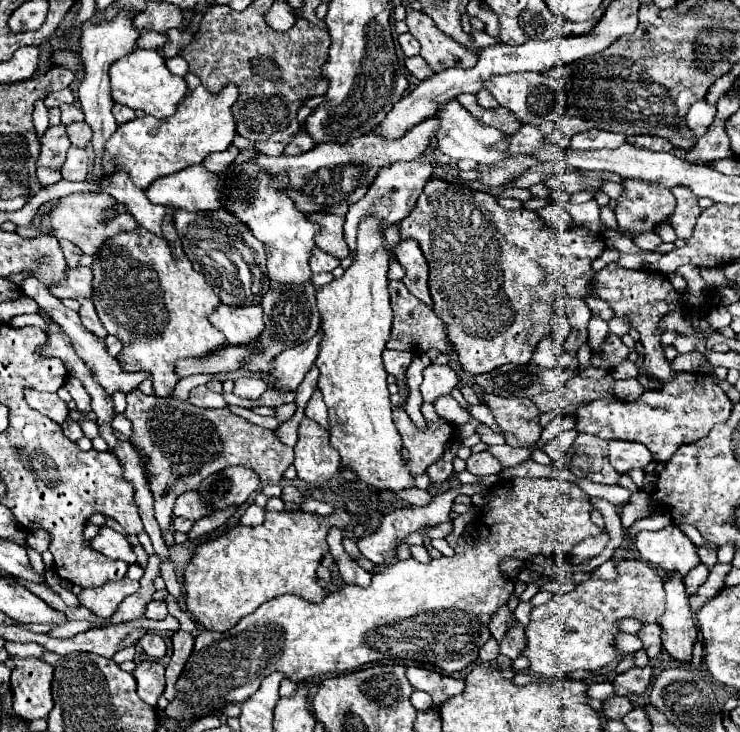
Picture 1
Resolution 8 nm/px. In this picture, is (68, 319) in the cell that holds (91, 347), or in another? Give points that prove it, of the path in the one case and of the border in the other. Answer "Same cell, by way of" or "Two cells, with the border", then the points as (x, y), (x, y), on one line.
Same cell, by way of (78, 334)

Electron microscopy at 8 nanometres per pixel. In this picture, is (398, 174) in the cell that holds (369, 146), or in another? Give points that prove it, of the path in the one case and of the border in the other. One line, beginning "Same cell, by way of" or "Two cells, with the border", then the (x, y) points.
Two cells, with the border (344, 217), (348, 213), (348, 208), (364, 197), (372, 182), (374, 182), (378, 170), (394, 165), (396, 162), (415, 160), (422, 155)

